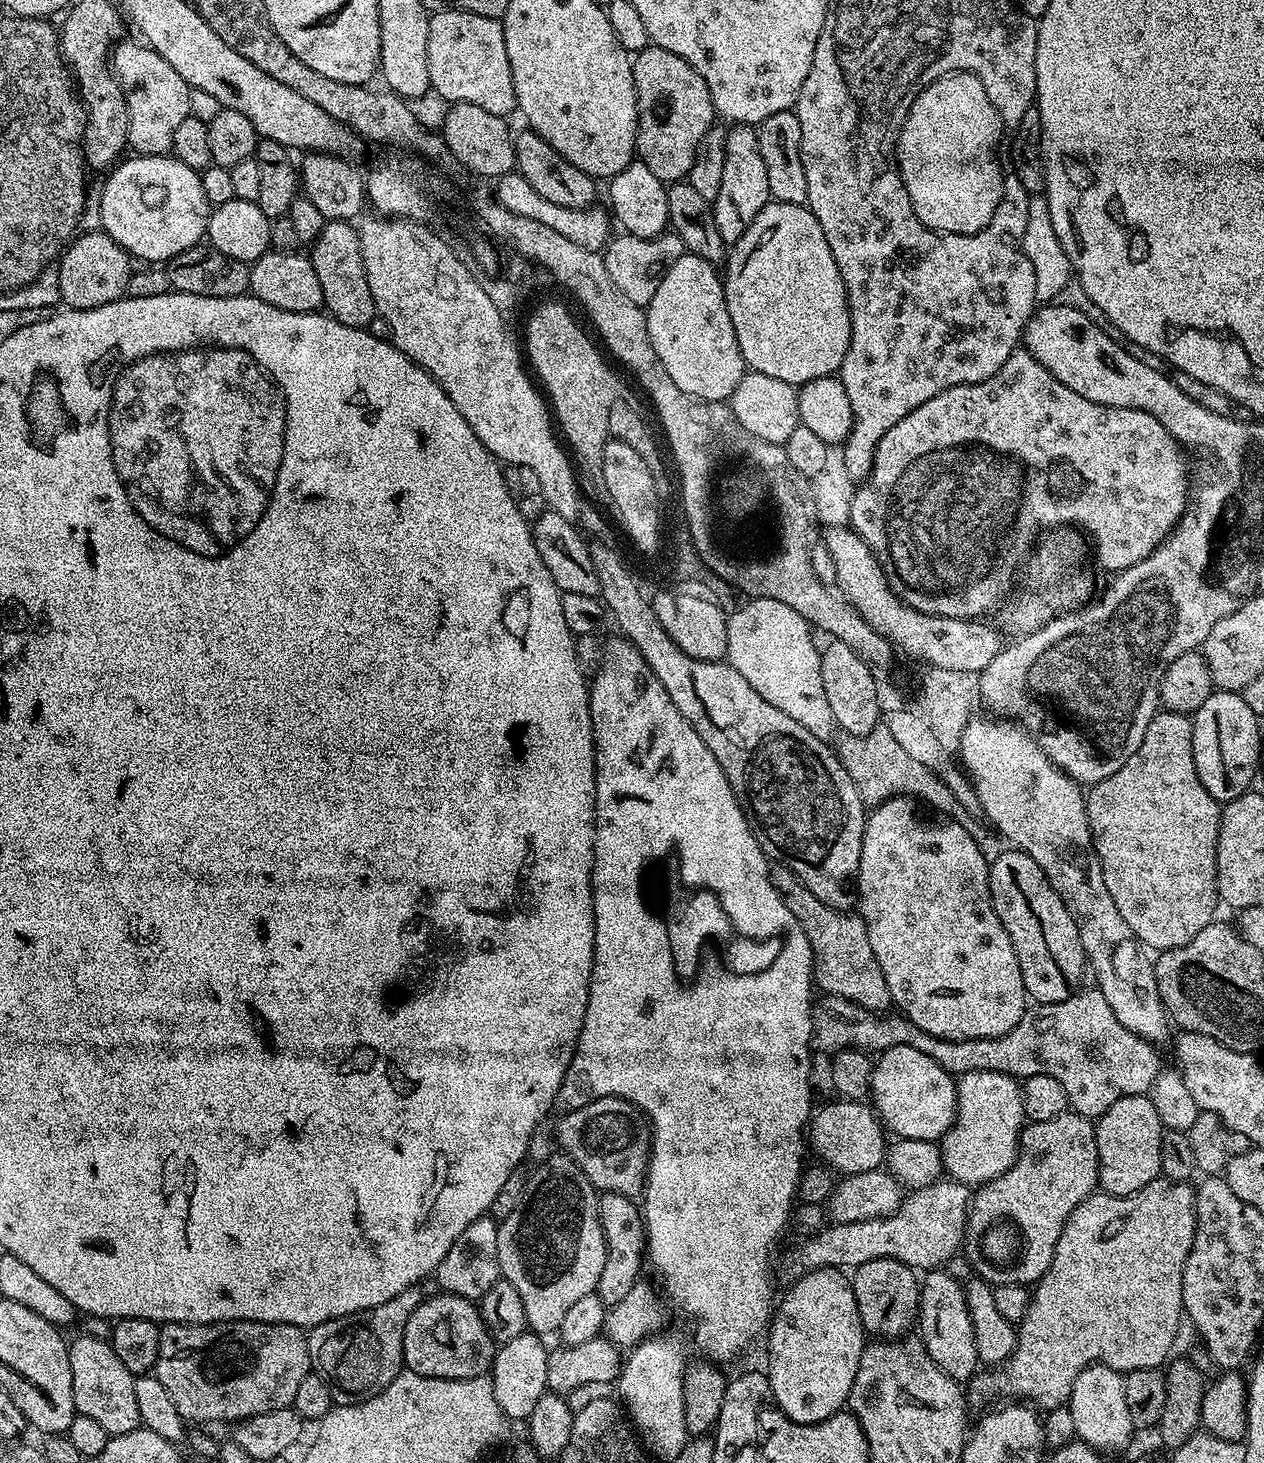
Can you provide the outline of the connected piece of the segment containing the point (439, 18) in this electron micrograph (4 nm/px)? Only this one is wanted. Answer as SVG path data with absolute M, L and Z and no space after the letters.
M433 11L428 22L428 69L431 91L442 94L442 98L452 104L470 102L470 106L482 106L482 110L490 110L490 114L505 118L517 111L510 58L506 58L504 25L499 19L473 12Z

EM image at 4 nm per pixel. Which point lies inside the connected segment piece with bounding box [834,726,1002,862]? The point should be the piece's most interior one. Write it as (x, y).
(880, 769)

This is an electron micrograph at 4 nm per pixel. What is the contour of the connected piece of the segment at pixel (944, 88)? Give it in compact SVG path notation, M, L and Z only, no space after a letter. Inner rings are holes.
M954 72L935 80L910 106L906 122L896 140L896 167L906 186L914 214L933 232L941 234L978 234L994 218L1004 193L1005 169L1000 168L1000 139L1006 136L1000 111L990 102L986 86L966 72Z

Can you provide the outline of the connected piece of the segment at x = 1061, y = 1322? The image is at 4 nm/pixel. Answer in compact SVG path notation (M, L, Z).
M1158 1178L1154 1182L1142 1186L1142 1190L1129 1196L1110 1196L1107 1194L1087 1196L1070 1214L1070 1218L1058 1238L1058 1246L1050 1266L1031 1289L1028 1309L1018 1325L1014 1354L1010 1354L1010 1358L995 1370L989 1371L992 1372L988 1376L989 1390L997 1392L1000 1396L1008 1396L1004 1398L1023 1398L1029 1405L1035 1406L1037 1409L1049 1410L1069 1403L1074 1380L1078 1378L1078 1374L1081 1374L1082 1370L1086 1370L1092 1364L1104 1364L1123 1374L1143 1368L1160 1368L1173 1355L1173 1353L1171 1354L1172 1343L1175 1342L1176 1335L1180 1332L1180 1320L1182 1324L1184 1316L1182 1270L1186 1266L1186 1258L1192 1249L1195 1233L1196 1193L1193 1185L1183 1180Z

